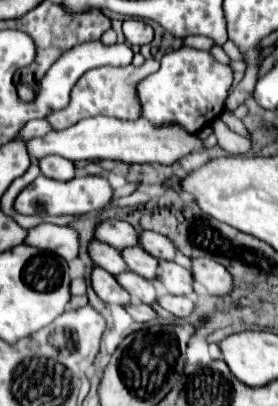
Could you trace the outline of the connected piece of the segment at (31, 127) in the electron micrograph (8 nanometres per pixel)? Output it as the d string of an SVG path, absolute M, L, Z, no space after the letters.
M32 120L26 124L26 128L20 130L18 138L30 140L32 136L46 136L46 132L52 132L52 126L46 120Z

